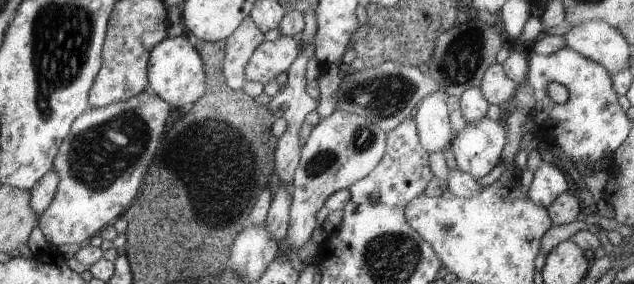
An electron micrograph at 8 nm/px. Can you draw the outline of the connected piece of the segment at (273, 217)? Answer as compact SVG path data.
M280 182L279 184L267 209L263 223L264 229L272 235L272 239L277 244L286 235L289 207L292 199L292 194L286 191L284 183Z

